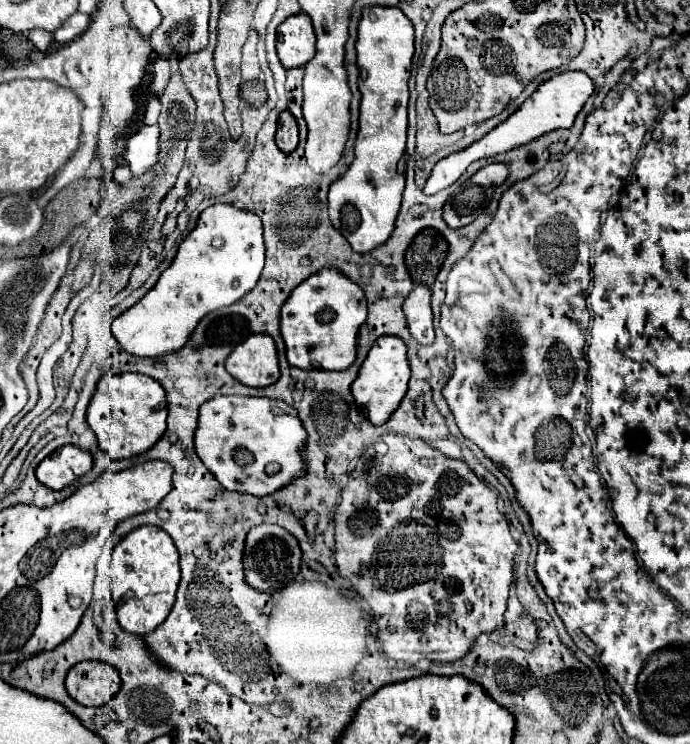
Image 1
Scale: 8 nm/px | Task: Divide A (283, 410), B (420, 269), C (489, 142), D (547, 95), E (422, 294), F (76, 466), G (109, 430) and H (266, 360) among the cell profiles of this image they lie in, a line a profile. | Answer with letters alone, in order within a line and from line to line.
A
B
C D
E
F
G
H

